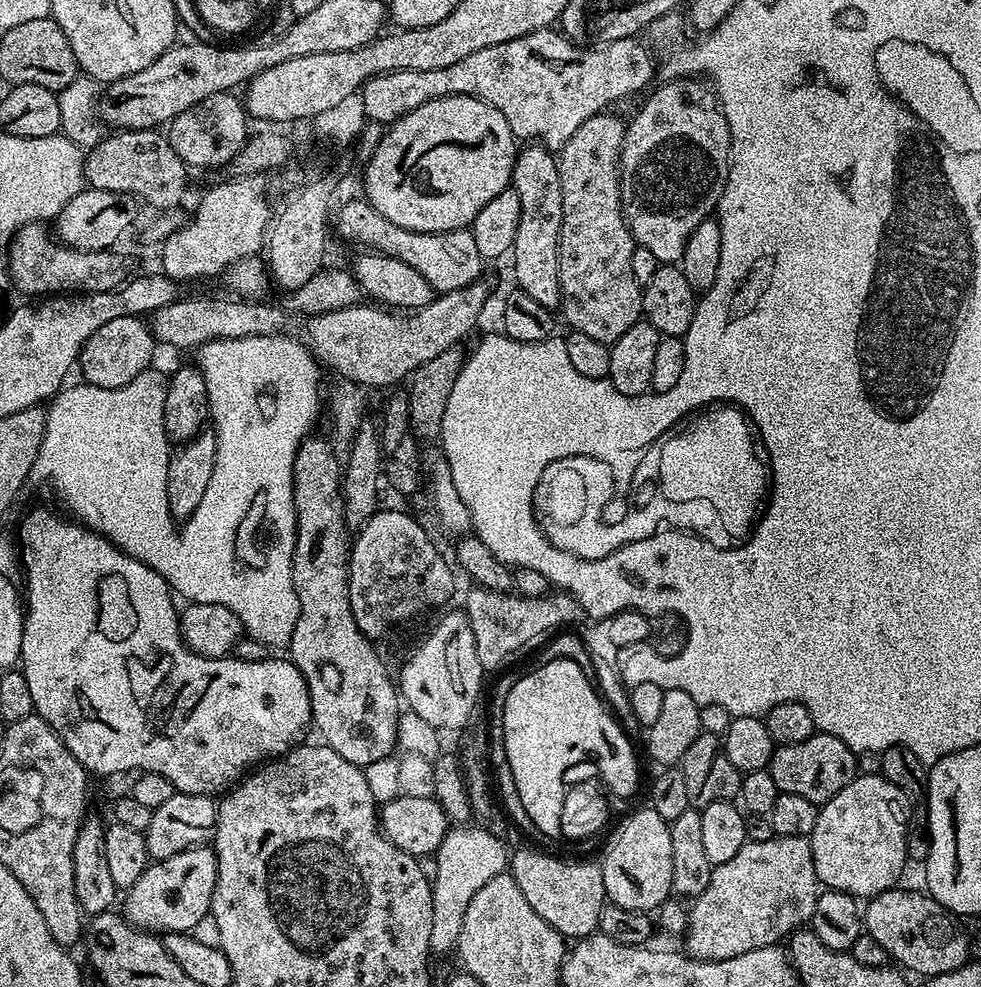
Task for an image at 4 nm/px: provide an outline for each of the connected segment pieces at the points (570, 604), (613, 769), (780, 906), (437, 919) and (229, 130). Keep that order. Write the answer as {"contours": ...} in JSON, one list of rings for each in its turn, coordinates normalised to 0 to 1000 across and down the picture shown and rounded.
{"contours":[[[[488,594],[480,597],[471,613],[472,619],[479,630],[479,638],[483,638],[483,655],[487,659],[487,671],[495,679],[502,677],[514,677],[521,669],[526,669],[529,665],[534,665],[537,661],[545,662],[554,657],[572,638],[578,637],[578,632],[587,632],[593,628],[595,619],[587,607],[574,598],[563,598],[552,605],[538,607],[529,602],[519,602],[516,600],[505,600],[498,596]]],[[[569,669],[544,677],[543,681],[536,682],[531,689],[526,687],[521,690],[514,717],[514,756],[528,809],[536,825],[540,825],[540,833],[544,833],[549,846],[567,847],[571,843],[575,815],[577,819],[577,784],[582,783],[589,772],[602,768],[608,781],[618,786],[621,793],[637,809],[643,807],[647,800],[652,790],[652,778],[648,775],[645,751],[632,737],[604,690],[593,683],[587,671]]],[[[790,846],[785,849],[785,853],[764,851],[756,861],[752,861],[752,865],[748,865],[748,869],[744,869],[744,873],[727,878],[724,898],[720,898],[720,902],[716,902],[716,906],[704,913],[705,920],[703,916],[700,921],[701,935],[695,948],[696,959],[707,973],[739,973],[765,967],[765,963],[773,963],[777,958],[794,957],[827,933],[837,903],[825,848]]],[[[458,838],[455,849],[451,849],[451,857],[446,857],[442,865],[444,886],[439,889],[442,938],[438,938],[438,963],[444,971],[464,961],[467,946],[471,942],[471,930],[475,930],[475,918],[479,918],[479,910],[483,910],[483,906],[487,906],[487,902],[491,902],[499,890],[515,887],[520,879],[520,859],[504,844],[481,838]]],[[[223,93],[198,107],[186,111],[170,127],[169,137],[173,148],[177,148],[181,160],[186,160],[193,171],[224,170],[235,167],[238,160],[247,152],[255,137],[255,119],[244,96]]]]}

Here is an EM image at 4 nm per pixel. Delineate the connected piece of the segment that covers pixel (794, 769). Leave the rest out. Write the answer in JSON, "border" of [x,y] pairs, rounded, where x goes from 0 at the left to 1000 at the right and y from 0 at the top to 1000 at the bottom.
{"border":[[[833,741],[832,745],[822,748],[822,752],[813,752],[809,756],[794,755],[788,761],[781,781],[789,788],[789,796],[793,796],[795,803],[813,804],[838,817],[846,809],[850,809],[854,800],[873,789],[873,767],[874,763],[866,756],[862,756],[858,748],[850,748],[846,744]]]}

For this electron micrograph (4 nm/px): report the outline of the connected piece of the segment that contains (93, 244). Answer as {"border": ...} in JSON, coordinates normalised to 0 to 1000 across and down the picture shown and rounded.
{"border":[[[87,189],[68,205],[61,218],[55,223],[56,238],[60,246],[70,251],[83,251],[86,255],[109,255],[122,243],[122,238],[139,223],[145,214],[139,200],[127,195],[113,195]]]}

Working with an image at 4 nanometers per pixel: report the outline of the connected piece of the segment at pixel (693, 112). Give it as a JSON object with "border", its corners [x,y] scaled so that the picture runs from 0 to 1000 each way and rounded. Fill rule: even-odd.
{"border":[[[685,79],[680,83],[653,107],[644,123],[639,123],[632,149],[632,209],[649,248],[663,253],[674,267],[689,267],[703,237],[731,214],[742,179],[746,141],[730,94],[717,80]]]}

